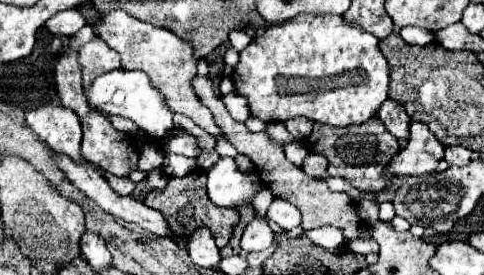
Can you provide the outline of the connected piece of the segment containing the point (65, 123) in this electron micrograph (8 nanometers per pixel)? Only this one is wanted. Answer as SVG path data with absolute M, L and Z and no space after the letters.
M40 105L26 111L26 123L52 151L68 155L74 163L88 163L80 155L82 129L74 111L62 105Z

